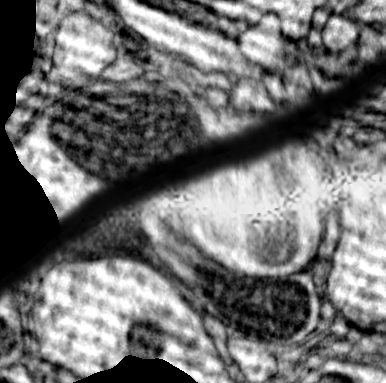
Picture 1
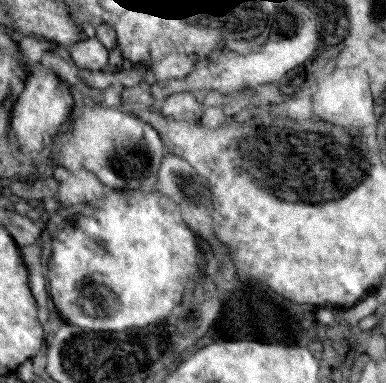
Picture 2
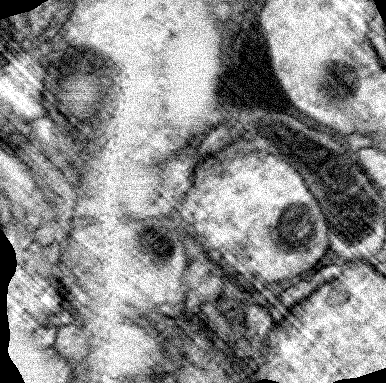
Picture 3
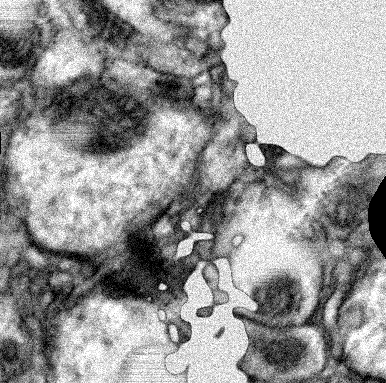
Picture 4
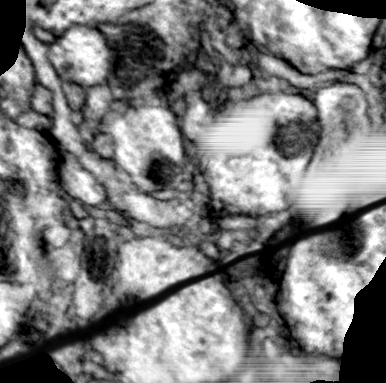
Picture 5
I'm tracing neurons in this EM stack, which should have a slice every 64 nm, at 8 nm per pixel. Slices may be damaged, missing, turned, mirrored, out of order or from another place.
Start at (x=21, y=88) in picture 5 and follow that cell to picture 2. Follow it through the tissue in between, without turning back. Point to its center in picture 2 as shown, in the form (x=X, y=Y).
(x=43, y=15)

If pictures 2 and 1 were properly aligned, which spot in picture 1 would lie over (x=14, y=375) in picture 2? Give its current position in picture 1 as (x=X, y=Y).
(x=352, y=328)

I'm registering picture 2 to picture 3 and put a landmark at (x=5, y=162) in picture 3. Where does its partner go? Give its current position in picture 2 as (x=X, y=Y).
(x=282, y=64)

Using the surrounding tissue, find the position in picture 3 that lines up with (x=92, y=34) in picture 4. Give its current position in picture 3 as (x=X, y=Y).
(x=5, y=114)

